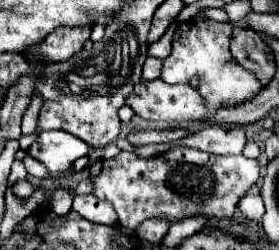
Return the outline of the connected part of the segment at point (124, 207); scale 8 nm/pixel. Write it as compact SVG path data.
M174 147L164 155L140 159L132 151L122 151L114 159L102 161L102 171L92 181L92 193L110 201L118 213L120 227L136 229L144 219L166 217L170 223L204 213L210 219L232 217L244 193L258 181L260 165L244 155L214 157L188 147Z

